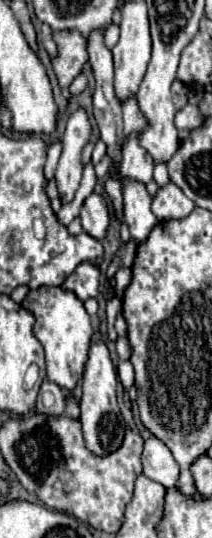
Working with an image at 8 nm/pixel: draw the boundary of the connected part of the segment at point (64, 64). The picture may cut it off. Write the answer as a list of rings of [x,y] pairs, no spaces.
[[[76,30],[52,32],[52,38],[54,38],[56,48],[58,48],[58,54],[54,58],[50,58],[52,70],[54,70],[54,76],[56,76],[60,90],[64,90],[72,84],[72,80],[82,72],[84,64],[88,62],[86,40]]]

